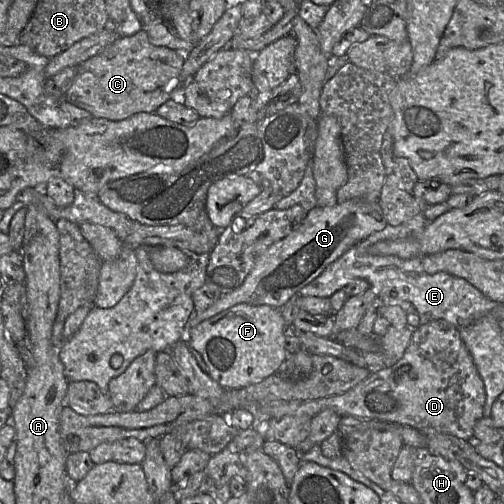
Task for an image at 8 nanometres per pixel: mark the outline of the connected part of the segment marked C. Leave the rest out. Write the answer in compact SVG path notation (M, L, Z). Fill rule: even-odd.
M144 30L120 37L77 67L65 100L88 111L94 118L120 121L141 112L156 112L182 86L185 54L155 46Z

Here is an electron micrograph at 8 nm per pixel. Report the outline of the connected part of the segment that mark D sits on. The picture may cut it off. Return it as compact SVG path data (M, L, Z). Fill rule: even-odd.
M431 321L413 330L402 358L392 367L372 372L366 380L341 395L315 400L256 402L244 409L251 413L259 411L274 419L301 415L313 418L331 409L341 417L400 424L421 432L435 430L469 441L475 424L483 417L485 399L483 381L458 330L443 321ZM402 366L409 366L410 371L395 375Z

